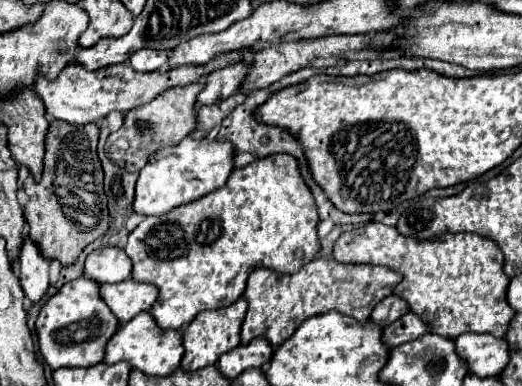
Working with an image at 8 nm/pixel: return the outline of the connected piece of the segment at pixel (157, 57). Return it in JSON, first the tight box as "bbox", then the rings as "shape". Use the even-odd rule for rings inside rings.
{"bbox":[130,49,168,73],"shape":[[[140,49],[130,57],[130,65],[142,73],[162,69],[166,61],[168,61],[166,51],[154,51],[154,49]]]}

